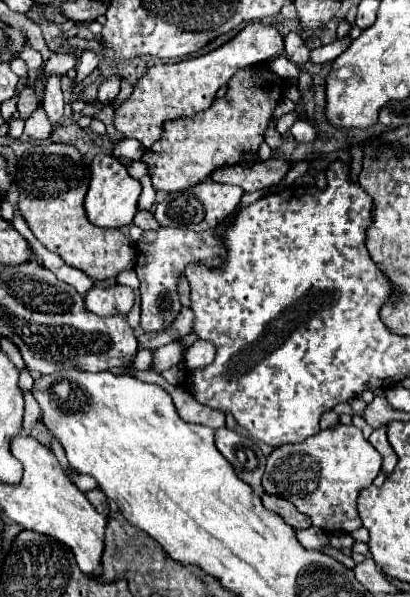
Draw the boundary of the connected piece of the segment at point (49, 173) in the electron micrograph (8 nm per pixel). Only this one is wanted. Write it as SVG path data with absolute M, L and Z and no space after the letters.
M34 143L18 159L16 179L20 215L36 239L48 251L60 255L70 267L84 271L96 281L106 281L136 263L136 249L120 229L102 229L86 219L82 203L90 183L90 167L82 161L74 145Z

